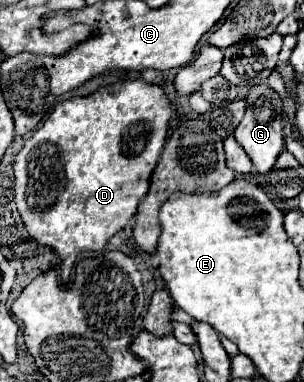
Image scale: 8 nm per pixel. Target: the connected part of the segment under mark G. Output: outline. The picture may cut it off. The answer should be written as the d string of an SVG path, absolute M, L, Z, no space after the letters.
M264 82L264 84L258 84L256 88L252 88L248 94L246 94L246 100L248 100L248 108L246 108L246 114L242 118L242 122L238 124L234 136L236 140L240 142L240 146L246 150L246 154L250 156L252 164L254 164L254 170L258 174L268 174L280 152L284 150L284 120L282 120L282 102L280 102L280 96Z

